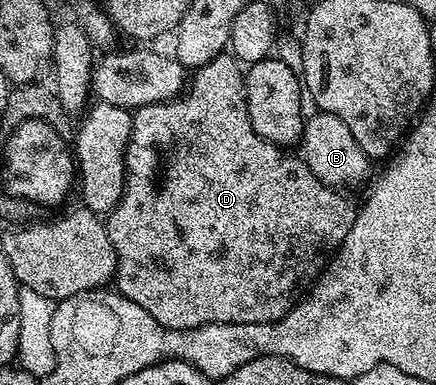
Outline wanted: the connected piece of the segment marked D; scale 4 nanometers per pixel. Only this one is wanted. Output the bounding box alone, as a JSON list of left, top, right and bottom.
[105,54,358,328]

